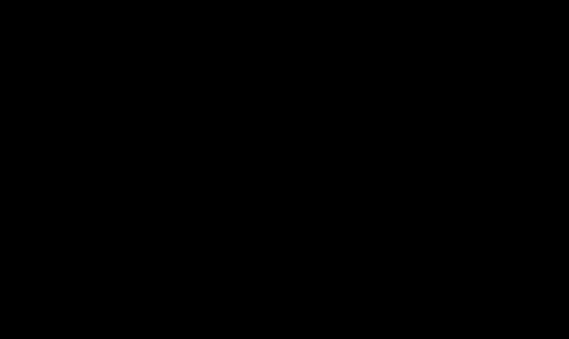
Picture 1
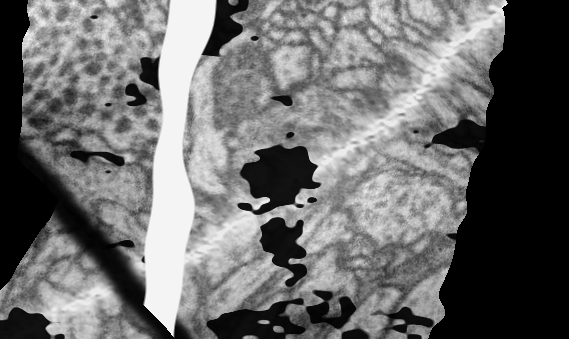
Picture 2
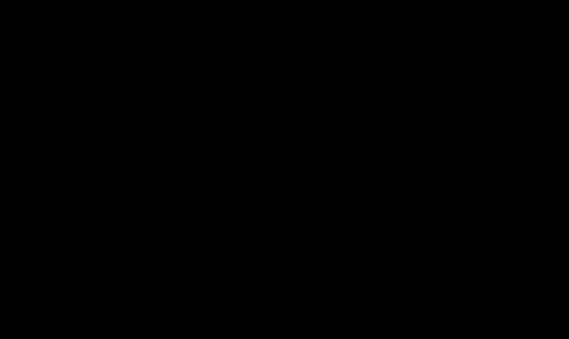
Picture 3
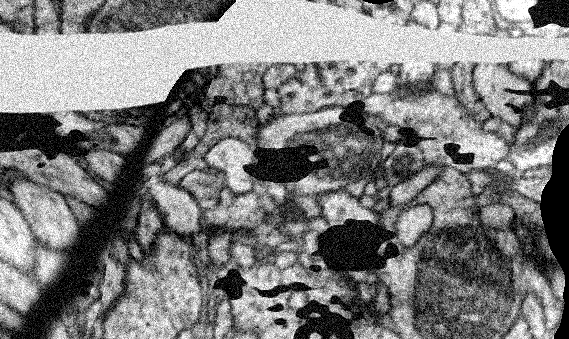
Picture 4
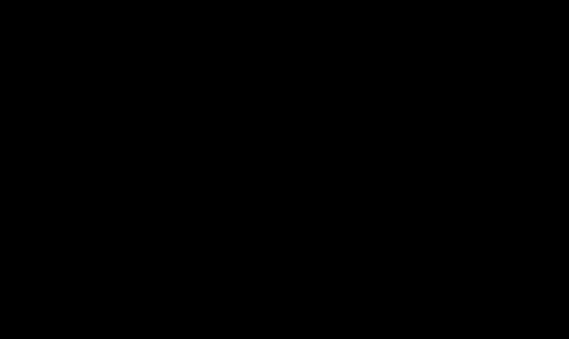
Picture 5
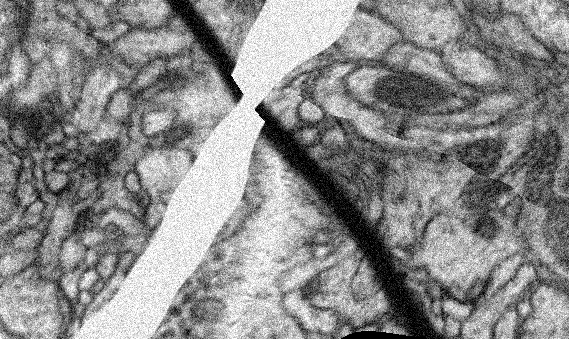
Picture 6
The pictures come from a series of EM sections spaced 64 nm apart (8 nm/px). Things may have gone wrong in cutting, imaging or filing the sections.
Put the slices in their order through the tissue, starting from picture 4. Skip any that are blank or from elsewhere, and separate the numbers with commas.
4, 2, 6

